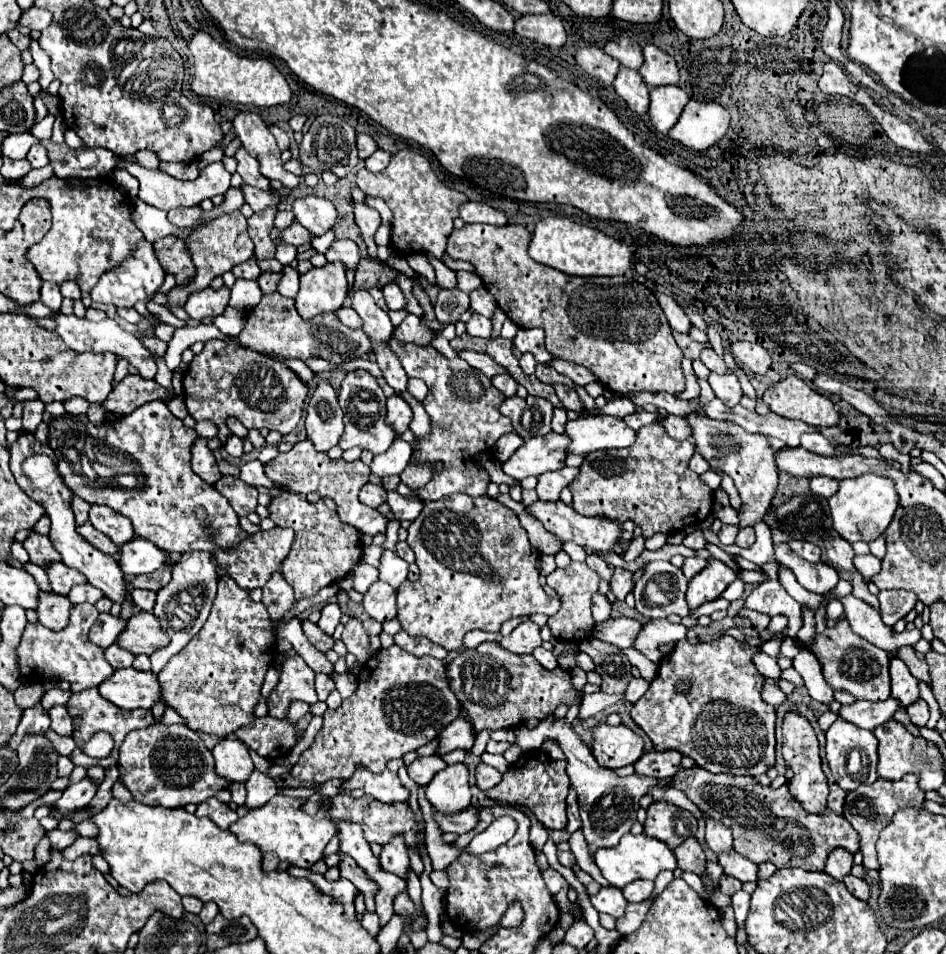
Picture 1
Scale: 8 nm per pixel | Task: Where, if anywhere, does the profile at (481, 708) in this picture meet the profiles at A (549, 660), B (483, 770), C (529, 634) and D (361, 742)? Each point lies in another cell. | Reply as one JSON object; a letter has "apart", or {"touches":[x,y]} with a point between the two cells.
{"A":{"touches":[542,665]},"B":"apart","C":{"touches":[512,652]},"D":{"touches":[450,687]}}

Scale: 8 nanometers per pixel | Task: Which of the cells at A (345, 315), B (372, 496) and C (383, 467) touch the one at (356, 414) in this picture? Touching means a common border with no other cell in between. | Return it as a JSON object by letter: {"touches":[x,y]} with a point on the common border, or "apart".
{"A":"apart","B":"apart","C":{"touches":[388,448]}}

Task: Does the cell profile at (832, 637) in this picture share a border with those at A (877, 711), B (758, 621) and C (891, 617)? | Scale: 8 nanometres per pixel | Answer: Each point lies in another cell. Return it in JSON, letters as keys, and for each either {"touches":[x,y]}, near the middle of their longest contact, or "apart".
{"A":{"touches":[873,701]},"B":"apart","C":"apart"}

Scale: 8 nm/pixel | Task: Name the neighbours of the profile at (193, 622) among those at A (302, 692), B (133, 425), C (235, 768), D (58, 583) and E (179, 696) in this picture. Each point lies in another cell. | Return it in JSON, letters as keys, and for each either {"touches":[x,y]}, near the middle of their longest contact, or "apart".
{"A":"apart","B":{"touches":[196,550]},"C":"apart","D":"apart","E":{"touches":[198,630]}}

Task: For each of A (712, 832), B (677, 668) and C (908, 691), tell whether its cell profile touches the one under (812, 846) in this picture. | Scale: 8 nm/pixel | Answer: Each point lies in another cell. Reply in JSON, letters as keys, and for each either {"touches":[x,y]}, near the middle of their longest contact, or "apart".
{"A":{"touches":[724,825]},"B":{"touches":[724,772]},"C":"apart"}

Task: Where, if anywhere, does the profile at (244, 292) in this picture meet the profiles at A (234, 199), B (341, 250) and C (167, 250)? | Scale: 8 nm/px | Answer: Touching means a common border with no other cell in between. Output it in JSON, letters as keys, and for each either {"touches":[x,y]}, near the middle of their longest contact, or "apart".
{"A":"apart","B":"apart","C":"apart"}

